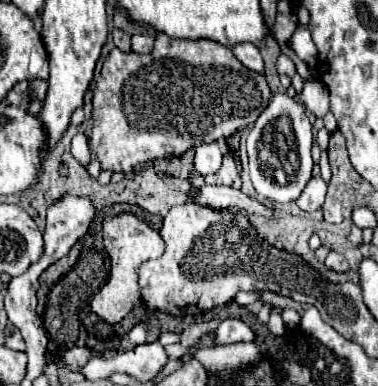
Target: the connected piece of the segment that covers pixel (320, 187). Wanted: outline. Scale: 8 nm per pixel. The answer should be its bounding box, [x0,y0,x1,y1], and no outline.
[296,178,326,212]

